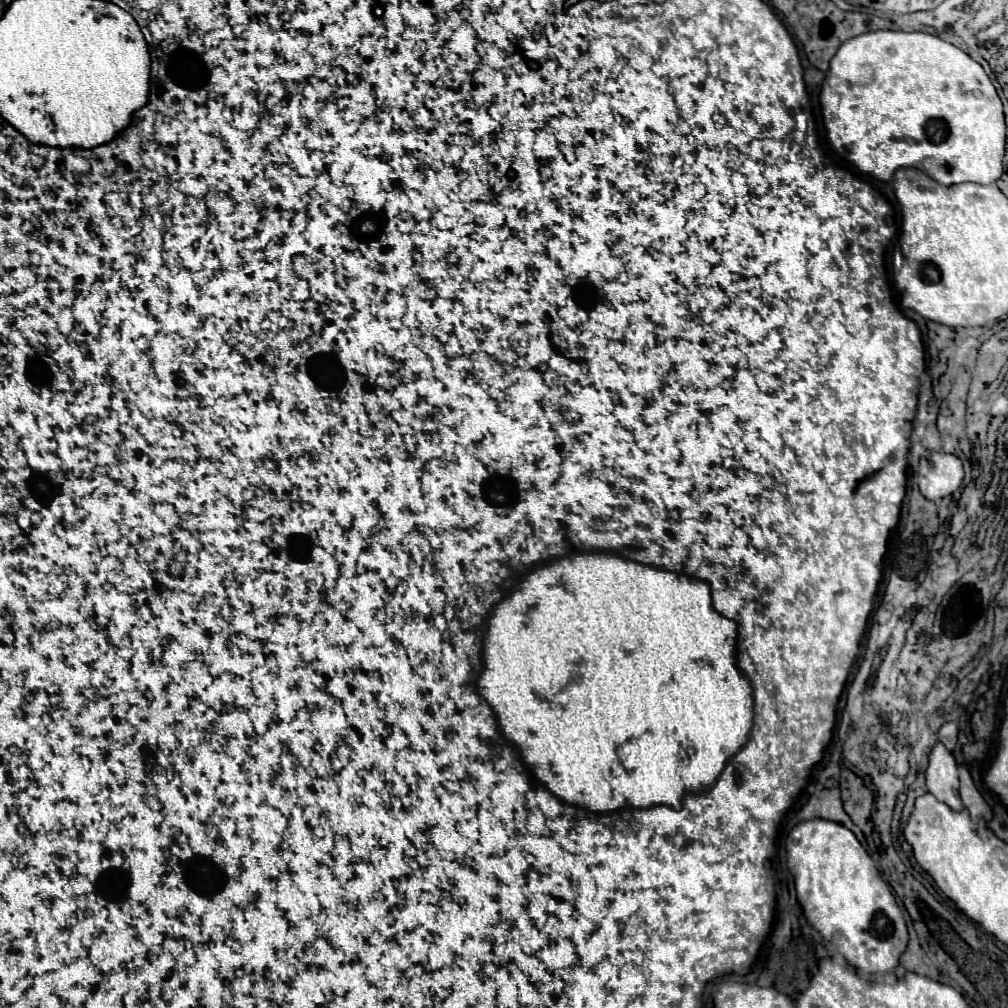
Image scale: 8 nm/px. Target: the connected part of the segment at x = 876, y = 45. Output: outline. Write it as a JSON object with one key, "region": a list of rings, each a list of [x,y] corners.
{"region":[[[870,31],[842,43],[830,59],[820,105],[834,151],[880,181],[890,181],[900,167],[920,169],[946,187],[966,181],[990,185],[1004,173],[1006,124],[1002,101],[982,65],[936,35]]]}

